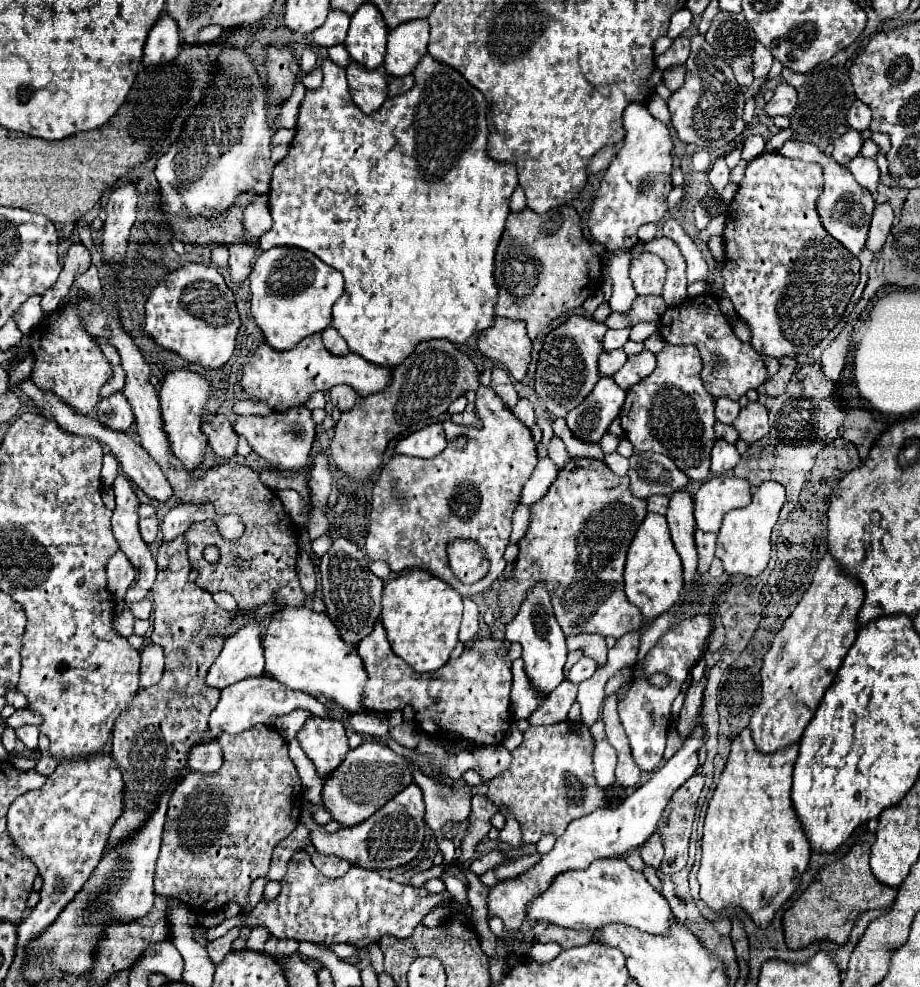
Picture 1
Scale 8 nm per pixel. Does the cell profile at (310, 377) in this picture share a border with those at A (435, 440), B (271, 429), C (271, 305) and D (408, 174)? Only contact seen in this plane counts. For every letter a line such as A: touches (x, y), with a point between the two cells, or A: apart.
A: apart
B: touches (289, 409)
C: touches (291, 347)
D: touches (371, 361)

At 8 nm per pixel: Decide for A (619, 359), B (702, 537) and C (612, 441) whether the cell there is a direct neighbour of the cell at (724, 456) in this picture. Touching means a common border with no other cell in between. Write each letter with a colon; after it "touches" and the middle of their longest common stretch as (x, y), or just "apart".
A: apart
B: apart
C: apart

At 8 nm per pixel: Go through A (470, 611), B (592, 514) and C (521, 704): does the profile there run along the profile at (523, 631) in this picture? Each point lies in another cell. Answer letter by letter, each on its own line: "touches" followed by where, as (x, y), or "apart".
A: apart
B: touches (550, 603)
C: touches (529, 681)

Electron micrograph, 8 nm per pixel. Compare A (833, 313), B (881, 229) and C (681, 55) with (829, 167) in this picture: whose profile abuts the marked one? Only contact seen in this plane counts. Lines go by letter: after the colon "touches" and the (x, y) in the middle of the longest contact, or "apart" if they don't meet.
A: touches (816, 208)
B: touches (869, 225)
C: apart

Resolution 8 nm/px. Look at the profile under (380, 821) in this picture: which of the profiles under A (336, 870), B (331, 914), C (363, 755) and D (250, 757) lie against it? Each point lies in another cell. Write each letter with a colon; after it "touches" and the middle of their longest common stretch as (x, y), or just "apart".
A: touches (335, 856)
B: touches (368, 868)
C: touches (378, 809)
D: touches (300, 812)

